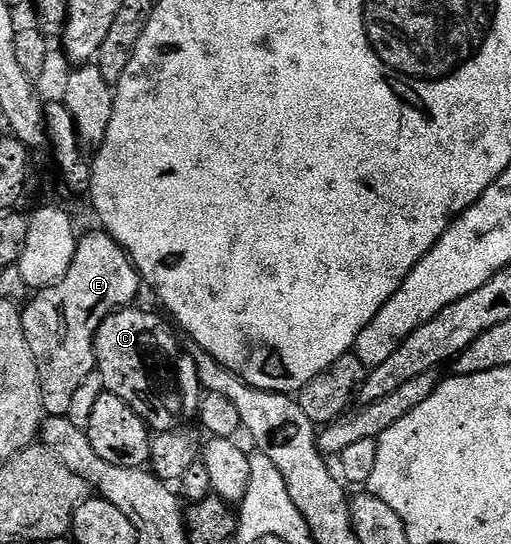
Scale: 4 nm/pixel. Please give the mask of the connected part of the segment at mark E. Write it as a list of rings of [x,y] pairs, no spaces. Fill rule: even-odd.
[[[98,230],[89,232],[84,239],[82,236],[76,242],[73,265],[69,273],[65,273],[62,281],[38,292],[22,308],[23,332],[29,341],[29,349],[33,353],[35,364],[39,367],[39,378],[49,388],[50,394],[51,391],[55,395],[60,394],[59,399],[44,398],[43,410],[51,417],[66,416],[71,410],[71,398],[77,393],[79,386],[86,379],[92,378],[96,370],[95,334],[99,331],[99,324],[104,323],[108,315],[112,315],[114,311],[130,308],[134,304],[131,302],[139,295],[139,287],[141,288],[139,270],[131,264],[126,249],[112,235],[108,235],[106,230]],[[87,315],[93,323],[87,323]]]

